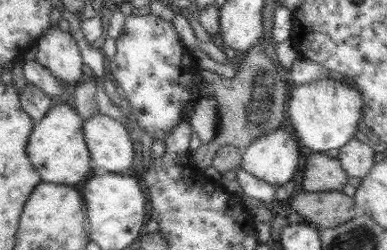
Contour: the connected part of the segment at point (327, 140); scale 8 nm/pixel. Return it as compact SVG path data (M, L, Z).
M327 77L298 84L292 89L288 101L288 119L305 152L326 153L329 149L344 147L354 138L363 105L362 94L357 88Z

